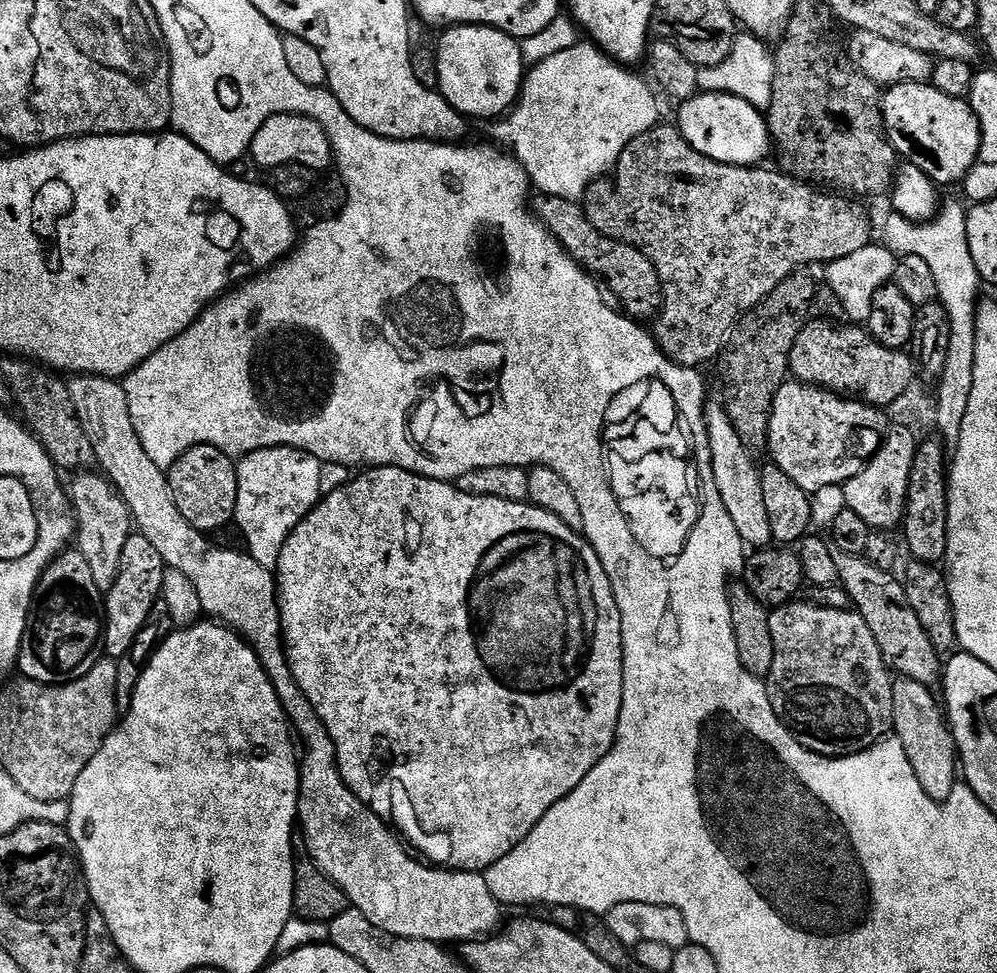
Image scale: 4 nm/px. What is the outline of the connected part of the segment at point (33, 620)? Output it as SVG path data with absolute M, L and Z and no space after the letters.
M67 549L48 563L48 568L36 583L32 608L28 611L28 625L20 643L19 675L23 679L37 680L43 684L68 684L72 680L82 678L82 674L90 674L90 670L94 670L96 663L101 660L103 638L102 594L94 583L86 558L82 558L79 549Z

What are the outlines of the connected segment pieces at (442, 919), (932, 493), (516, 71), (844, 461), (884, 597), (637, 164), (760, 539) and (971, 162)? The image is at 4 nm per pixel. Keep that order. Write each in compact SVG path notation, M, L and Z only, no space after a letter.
M76 374L67 381L67 385L70 390L70 402L74 402L74 410L78 414L78 422L82 422L82 430L86 430L86 438L90 438L90 446L96 455L99 471L119 490L120 497L132 511L132 523L138 529L139 535L150 538L151 544L157 548L158 554L162 554L168 568L182 570L182 574L186 574L186 578L194 582L194 586L198 589L198 599L204 607L204 616L238 633L252 647L258 662L262 662L282 702L282 710L288 716L288 722L302 745L302 755L298 760L300 766L298 832L299 835L304 835L304 844L308 847L305 848L307 855L312 857L317 869L323 875L325 872L337 884L335 887L348 896L351 907L366 914L366 918L370 918L370 922L374 922L378 930L386 930L386 934L394 934L398 938L429 940L441 946L448 946L451 945L451 940L456 940L455 942L474 940L497 931L501 923L502 905L498 903L494 894L490 894L490 886L481 873L453 872L439 866L429 866L415 855L408 856L409 849L402 843L401 837L389 827L386 820L384 825L383 818L378 813L372 812L376 810L364 804L346 786L336 766L334 742L326 726L322 726L322 718L318 718L314 706L310 706L310 698L302 694L302 686L298 686L298 681L294 679L294 670L290 670L290 662L284 649L280 599L276 593L273 569L258 566L258 562L254 562L254 558L249 556L247 551L235 552L232 548L219 548L218 545L211 544L208 541L211 539L205 533L194 530L194 526L190 526L190 522L182 518L182 510L178 510L168 485L167 471L154 466L150 454L146 454L138 438L138 430L134 430L130 406L126 402L126 390L120 380Z
M933 438L919 445L914 466L910 470L910 486L908 487L908 501L904 507L904 528L903 543L906 545L906 552L912 560L921 560L923 564L939 565L948 555L948 473L946 460L944 464L945 445L939 439Z
M461 24L447 29L440 40L440 48L435 49L437 70L440 84L438 91L446 97L450 106L466 118L472 116L492 116L500 118L505 115L520 99L520 89L524 87L526 65L524 53L520 51L520 41L515 36L508 36L497 28L487 28L485 24Z
M792 378L784 383L772 403L770 430L768 431L767 451L772 452L771 463L777 464L782 474L798 482L802 490L817 494L823 488L842 486L850 478L861 472L869 460L875 456L890 427L884 421L885 413L871 404L865 404L859 398L849 398L839 392L830 392L827 388L817 388L815 384L802 384Z
M833 547L834 562L838 566L838 583L847 590L852 599L852 608L870 626L870 634L874 634L874 642L878 642L878 650L882 650L882 658L889 669L897 677L907 678L914 682L922 682L936 686L942 680L942 656L922 630L922 622L918 622L918 614L910 610L910 602L906 602L906 590L895 575L880 570L872 565L864 555L843 553Z
M664 122L657 127L646 130L646 134L638 134L638 138L634 138L634 142L630 142L630 146L626 146L626 150L622 150L622 154L611 172L607 176L595 180L588 187L588 192L582 201L582 207L590 218L594 230L598 230L603 236L614 238L617 242L633 244L638 250L642 250L642 254L646 254L646 258L650 258L650 262L660 279L662 301L664 300L664 309L661 310L660 317L658 317L659 312L655 317L655 320L657 319L656 328L654 327L656 345L674 363L680 364L684 368L699 369L707 360L715 361L719 357L720 349L723 348L725 340L728 339L728 333L731 332L741 316L746 315L751 308L758 307L774 290L778 290L778 286L782 286L782 282L786 282L786 278L790 278L795 272L807 269L809 267L807 264L816 263L824 266L838 261L839 258L846 258L847 255L868 247L874 236L872 236L872 224L867 214L854 204L855 201L844 196L838 198L816 192L820 190L812 187L809 183L789 173L786 175L764 168L768 166L737 168L734 164L714 162L710 158L698 154L698 150L694 150L694 146L690 146L690 142L686 142L686 138L680 133L679 127L669 124Z
M712 398L707 401L704 418L708 426L706 452L710 457L710 466L714 470L714 482L718 486L718 494L722 494L722 506L726 506L730 519L734 521L734 527L749 549L767 548L773 543L770 534L770 518L766 515L760 468L752 461L755 460L753 453L748 451L742 438L738 438L738 430L734 430L734 422L730 422L723 403L719 399Z
M895 84L882 96L884 110L884 131L894 146L897 157L907 163L918 166L937 186L944 184L959 185L964 175L980 160L980 123L974 114L971 103L967 99L950 98L950 94L942 94L942 90L926 84Z

